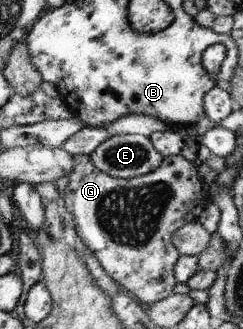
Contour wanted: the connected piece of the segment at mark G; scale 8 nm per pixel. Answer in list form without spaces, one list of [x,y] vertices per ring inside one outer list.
[[[76,154],[68,179],[63,196],[64,213],[74,219],[77,235],[103,265],[105,272],[126,294],[146,308],[172,294],[177,283],[175,263],[181,256],[173,243],[173,236],[188,222],[198,220],[208,205],[208,188],[198,177],[196,165],[181,155],[166,156],[154,171],[124,179],[101,172],[89,155]]]

